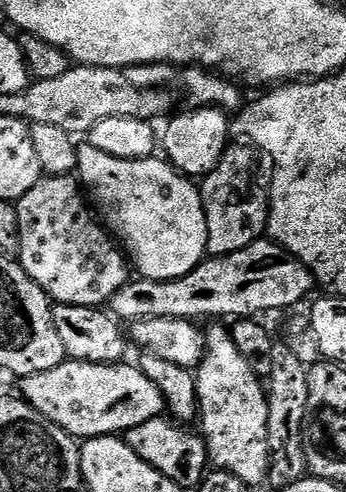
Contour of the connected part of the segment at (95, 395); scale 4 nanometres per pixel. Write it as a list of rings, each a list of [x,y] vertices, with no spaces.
[[[67,359],[56,370],[21,377],[20,384],[21,399],[75,438],[124,434],[132,426],[140,426],[140,422],[164,412],[158,387],[142,373],[141,367],[133,368],[130,362],[89,364]]]

